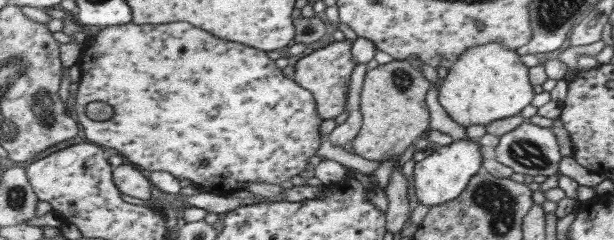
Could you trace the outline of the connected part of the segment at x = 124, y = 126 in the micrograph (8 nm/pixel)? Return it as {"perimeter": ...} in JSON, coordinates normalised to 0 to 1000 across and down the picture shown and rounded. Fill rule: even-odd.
{"perimeter":[[[215,92],[155,117],[158,138],[137,167],[137,196],[121,263],[122,296],[130,313],[127,367],[122,392],[122,450],[119,488],[137,554],[137,575],[153,604],[176,613],[195,638],[200,667],[231,717],[243,721],[252,708],[275,717],[290,754],[300,746],[309,754],[332,796],[345,813],[366,813],[375,796],[397,788],[404,763],[433,763],[456,771],[469,754],[476,733],[492,725],[502,692],[502,663],[511,650],[526,575],[518,567],[518,529],[523,500],[515,467],[510,400],[476,329],[459,313],[458,292],[446,271],[446,254],[433,238],[430,213],[393,188],[389,175],[366,171],[352,158],[332,125],[322,125],[316,108],[306,108],[306,92],[277,92],[277,100],[257,100],[257,108],[228,108]],[[143,425],[173,425],[182,442],[184,483],[169,508],[153,508],[137,479],[137,446]]]}

